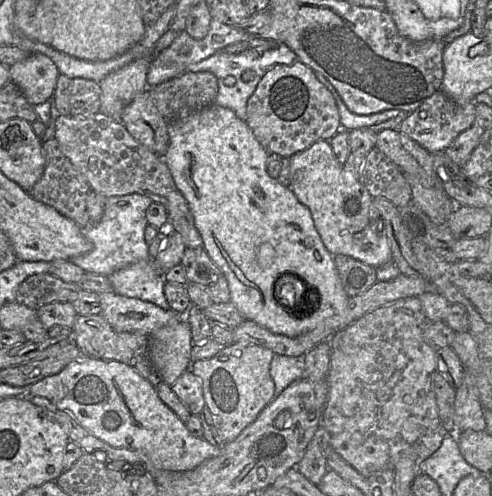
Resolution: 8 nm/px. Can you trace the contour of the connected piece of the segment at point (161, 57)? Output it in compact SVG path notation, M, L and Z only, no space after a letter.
M213 18L210 23L210 29L203 39L194 39L184 30L179 33L167 48L153 57L147 74L148 88L159 85L188 72L188 66L198 63L216 54L218 51L222 51L231 44L249 41L255 37L255 35L248 33L240 26L227 25Z

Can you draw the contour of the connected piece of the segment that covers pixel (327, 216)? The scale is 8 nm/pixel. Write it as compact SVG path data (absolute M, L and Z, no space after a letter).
M319 140L306 150L297 153L291 160L292 185L300 203L311 212L315 227L326 249L333 255L346 255L373 268L392 262L392 252L379 211L371 204L373 197L359 178L345 171L337 160L329 141Z

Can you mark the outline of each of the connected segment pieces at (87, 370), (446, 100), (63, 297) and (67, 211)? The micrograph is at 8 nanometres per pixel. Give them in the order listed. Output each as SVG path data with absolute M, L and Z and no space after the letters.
M91 357L77 359L70 362L58 374L31 385L27 395L48 399L59 410L72 415L96 438L114 448L126 448L143 453L159 470L178 472L193 470L204 461L216 457L222 448L211 445L205 439L194 437L186 424L159 398L155 386L135 369L116 360Z
M437 91L410 113L398 130L430 153L444 152L462 132L475 123L475 105L475 102L458 104L442 91Z
M50 273L34 274L26 278L18 287L16 301L31 309L52 302L72 302L82 288L76 283L67 283Z
M55 138L44 141L42 150L45 158L44 172L28 193L37 201L53 207L83 229L90 224L87 198L90 191L92 191L86 177L65 156Z

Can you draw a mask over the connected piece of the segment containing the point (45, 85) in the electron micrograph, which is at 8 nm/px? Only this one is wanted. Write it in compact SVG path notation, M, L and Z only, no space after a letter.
M31 53L26 59L10 66L9 71L10 80L19 86L32 106L42 104L53 96L60 75L55 63L42 53Z

